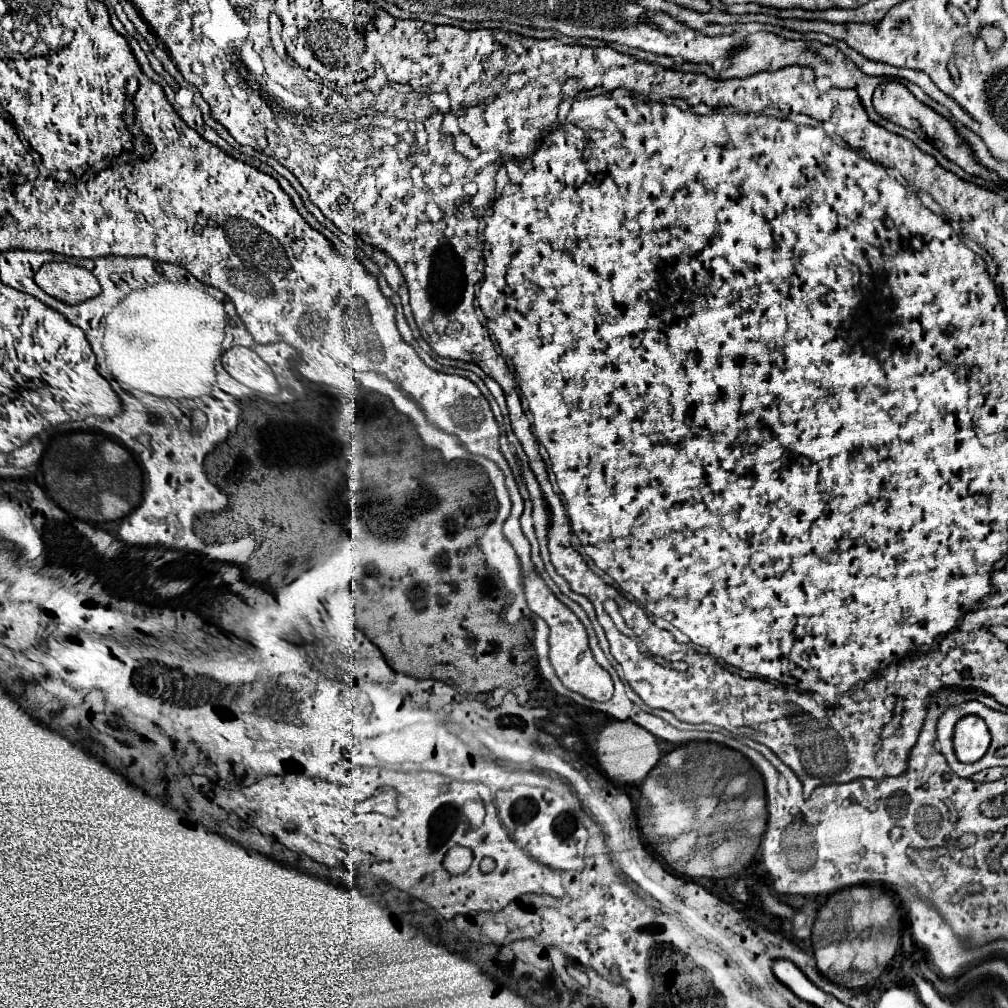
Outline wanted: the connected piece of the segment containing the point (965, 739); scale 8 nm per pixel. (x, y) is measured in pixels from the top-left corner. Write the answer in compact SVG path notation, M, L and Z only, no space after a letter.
M967 716L959 720L955 726L955 754L961 762L971 764L981 760L987 754L991 744L991 734L987 732L987 724L979 716Z

